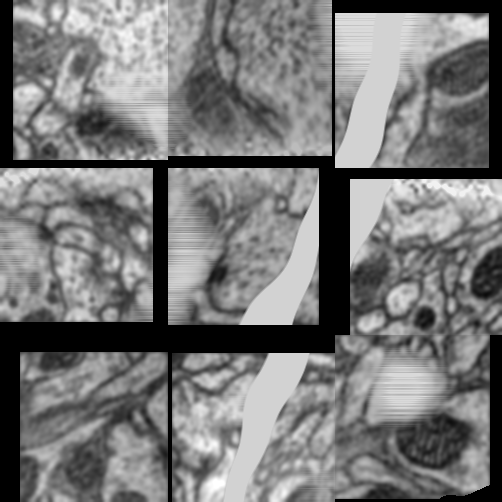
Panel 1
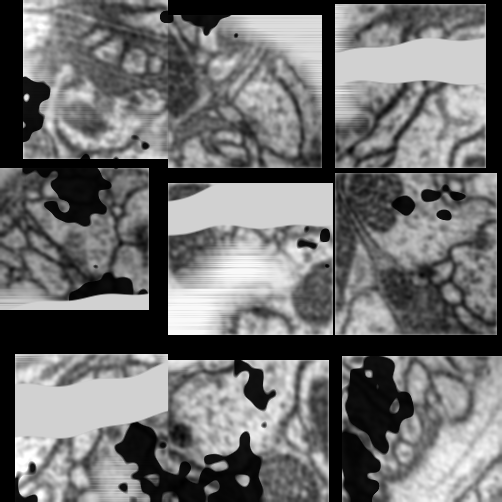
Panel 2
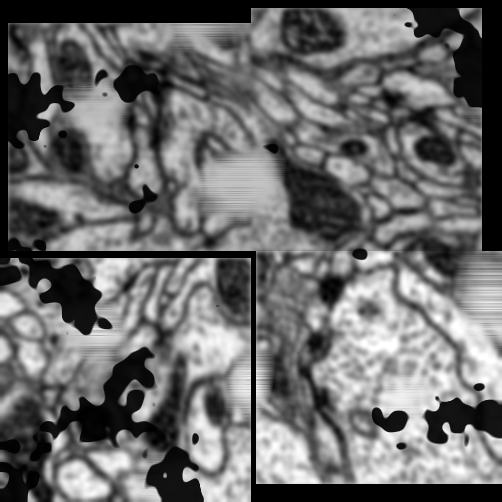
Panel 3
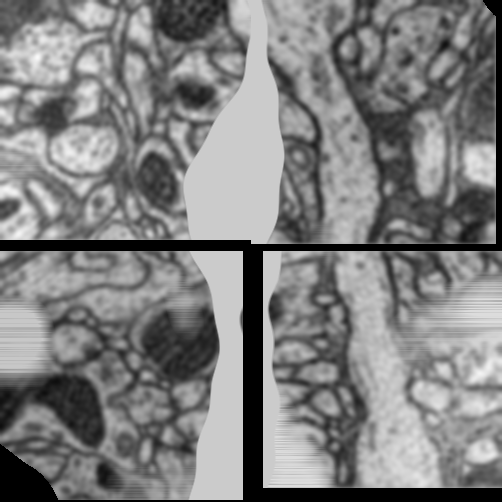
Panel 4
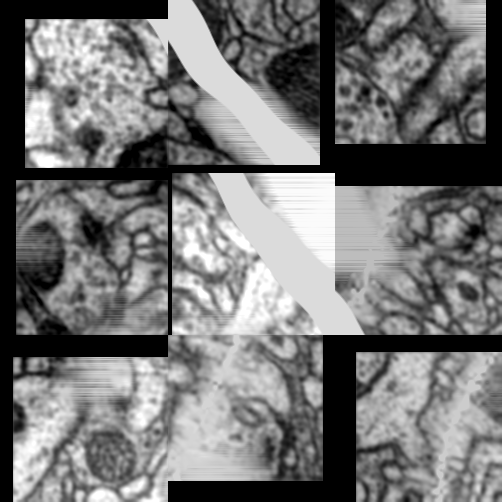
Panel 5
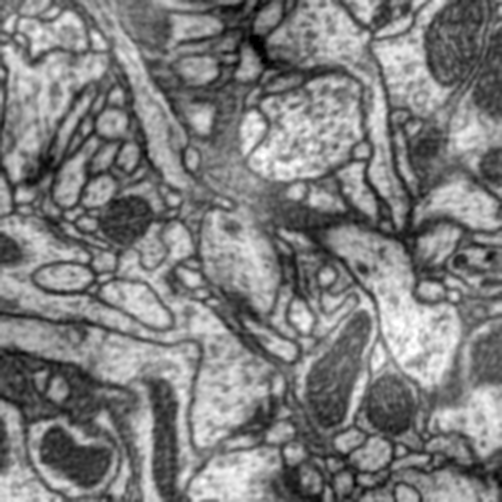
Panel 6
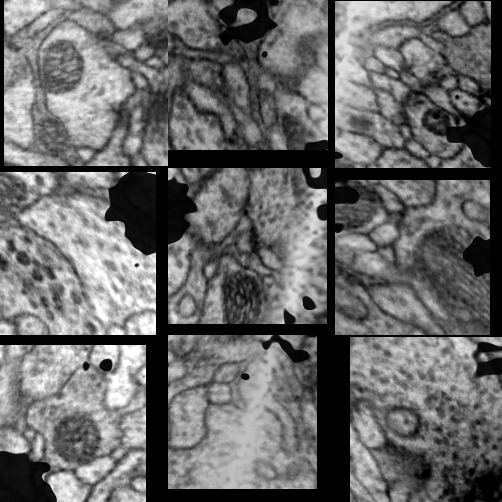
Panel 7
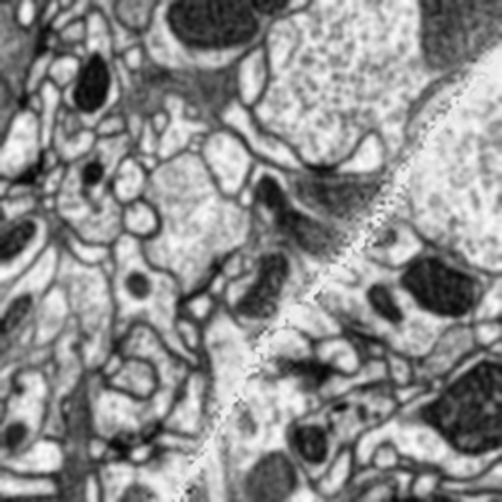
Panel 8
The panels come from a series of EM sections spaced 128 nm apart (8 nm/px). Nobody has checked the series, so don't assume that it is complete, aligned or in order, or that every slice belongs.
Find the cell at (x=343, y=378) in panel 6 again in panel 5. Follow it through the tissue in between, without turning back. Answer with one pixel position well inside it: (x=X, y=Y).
(x=154, y=367)

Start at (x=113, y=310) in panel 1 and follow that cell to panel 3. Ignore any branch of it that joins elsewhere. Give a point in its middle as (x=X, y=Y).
(x=145, y=224)

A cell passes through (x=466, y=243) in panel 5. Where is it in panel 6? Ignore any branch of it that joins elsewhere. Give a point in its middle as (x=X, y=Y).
(x=68, y=32)

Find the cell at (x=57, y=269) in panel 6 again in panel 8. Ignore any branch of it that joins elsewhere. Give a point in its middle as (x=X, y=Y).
(x=229, y=158)

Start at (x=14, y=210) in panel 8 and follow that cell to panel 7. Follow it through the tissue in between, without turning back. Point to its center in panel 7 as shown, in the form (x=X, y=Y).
(x=391, y=38)

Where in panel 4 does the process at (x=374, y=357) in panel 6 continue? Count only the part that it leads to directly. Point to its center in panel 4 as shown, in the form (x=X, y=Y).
(x=235, y=63)

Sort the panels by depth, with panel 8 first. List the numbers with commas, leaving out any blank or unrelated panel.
8, 1, 3, 7, 5, 4, 2, 6

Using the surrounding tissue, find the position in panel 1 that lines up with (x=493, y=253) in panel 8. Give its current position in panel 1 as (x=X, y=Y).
(x=97, y=72)

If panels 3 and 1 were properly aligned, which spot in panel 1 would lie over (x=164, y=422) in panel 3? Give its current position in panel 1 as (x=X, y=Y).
(x=125, y=139)

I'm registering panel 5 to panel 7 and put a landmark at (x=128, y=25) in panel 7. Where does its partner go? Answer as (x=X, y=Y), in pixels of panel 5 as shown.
(x=113, y=222)

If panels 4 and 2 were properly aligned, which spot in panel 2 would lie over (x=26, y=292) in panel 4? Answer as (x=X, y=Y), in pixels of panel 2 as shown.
(x=90, y=20)

